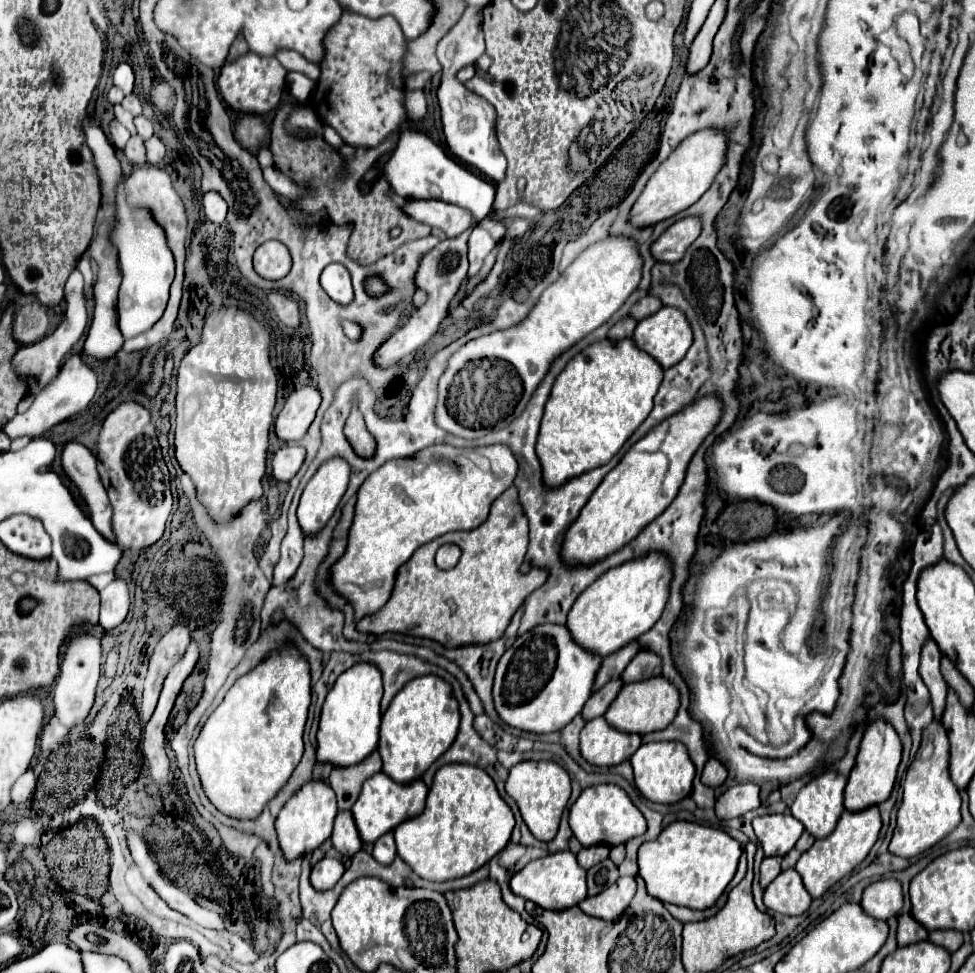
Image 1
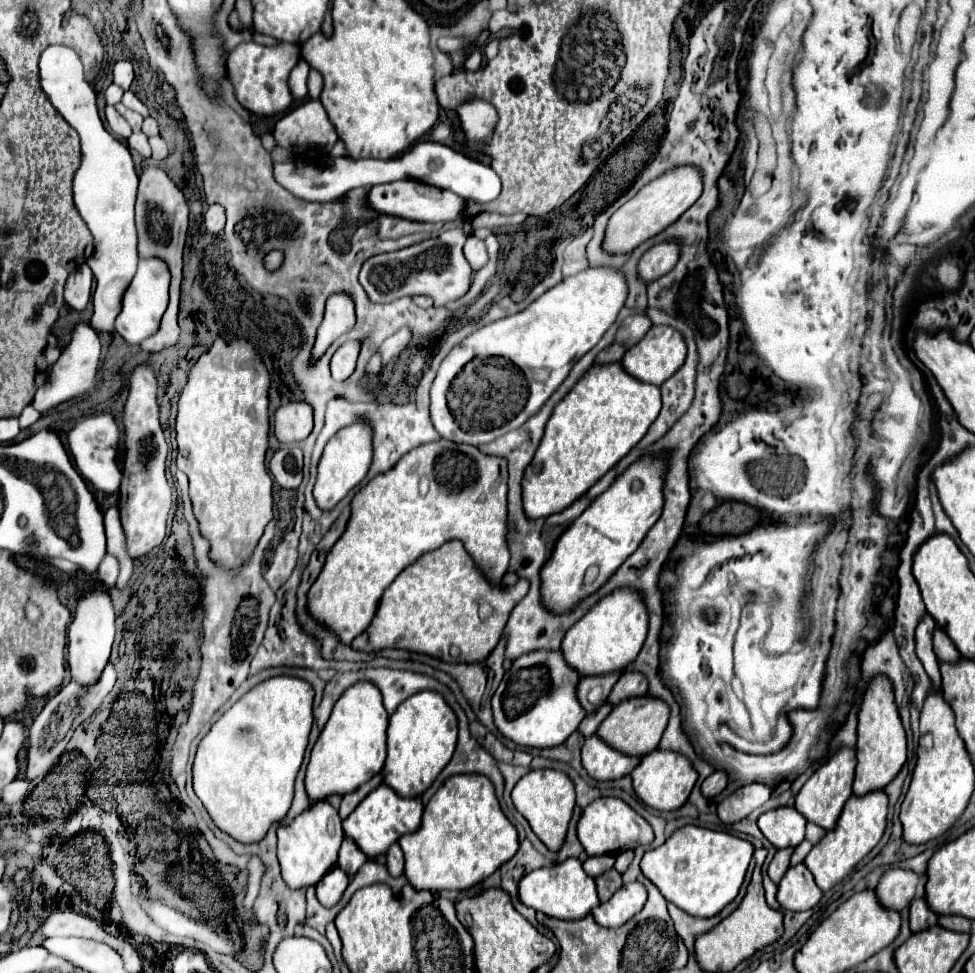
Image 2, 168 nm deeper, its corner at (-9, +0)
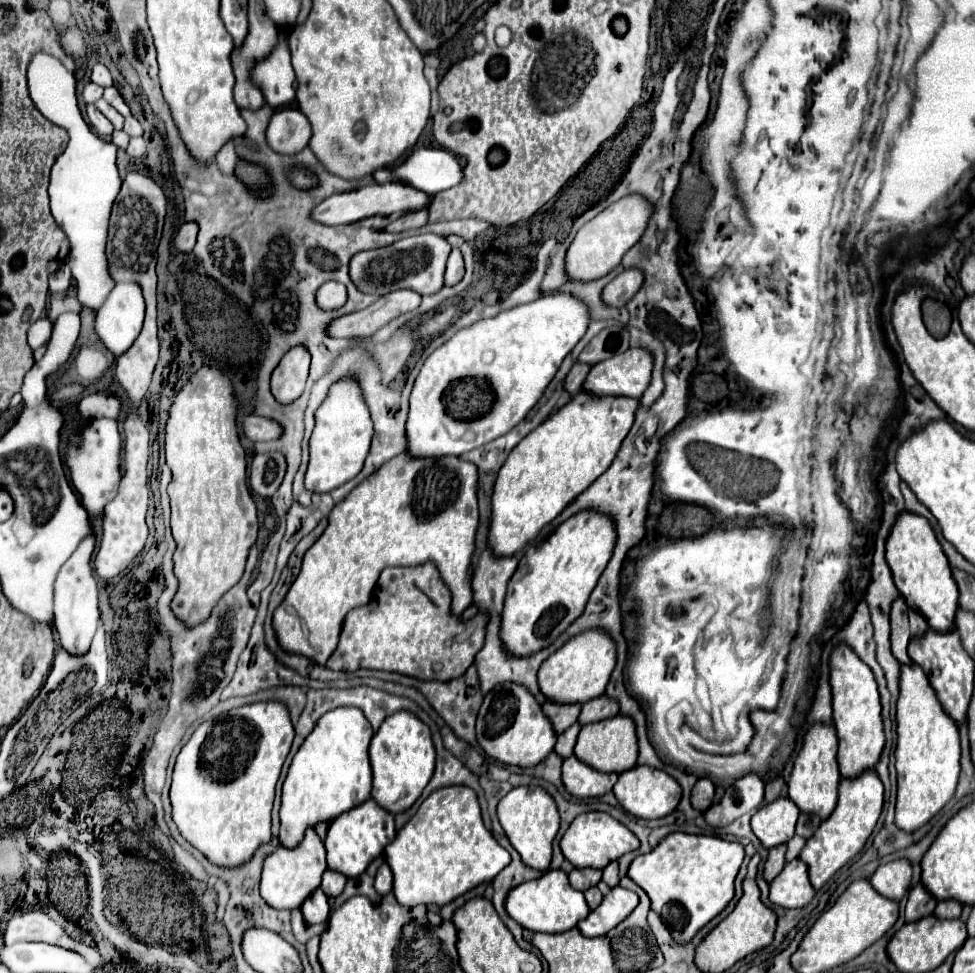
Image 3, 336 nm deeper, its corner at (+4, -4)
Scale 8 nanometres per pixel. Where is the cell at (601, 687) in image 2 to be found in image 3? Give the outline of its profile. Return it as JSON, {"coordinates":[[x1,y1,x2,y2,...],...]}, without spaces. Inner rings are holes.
{"coordinates":[[546,701,542,705,542,711,552,719,550,723,554,725,556,735,564,733,570,725,574,725,578,721,578,713,580,713,580,705,556,705]]}

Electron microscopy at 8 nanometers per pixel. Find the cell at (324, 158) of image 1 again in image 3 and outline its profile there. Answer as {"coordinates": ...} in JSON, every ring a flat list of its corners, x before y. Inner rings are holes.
{"coordinates":[[416,211,416,213,406,213,404,217,400,217,394,223,390,223,386,227,386,231,400,233,400,231,408,231,408,229,420,229,426,223,428,223,428,213,426,211]]}

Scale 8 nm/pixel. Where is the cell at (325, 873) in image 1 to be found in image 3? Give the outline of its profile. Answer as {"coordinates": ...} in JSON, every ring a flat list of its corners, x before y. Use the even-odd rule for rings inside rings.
{"coordinates":[[318,889,316,895,308,897,308,901,300,907,304,921,308,925,316,925,316,923,324,923,330,915,330,905,328,905,328,897,324,897,322,889]]}

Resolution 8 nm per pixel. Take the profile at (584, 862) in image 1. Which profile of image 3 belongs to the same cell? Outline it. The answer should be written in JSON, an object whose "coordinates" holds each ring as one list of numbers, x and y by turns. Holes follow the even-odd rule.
{"coordinates":[[574,869,570,875,570,885,578,891,586,891,594,885,598,885,598,881,602,879,602,871,600,869]]}

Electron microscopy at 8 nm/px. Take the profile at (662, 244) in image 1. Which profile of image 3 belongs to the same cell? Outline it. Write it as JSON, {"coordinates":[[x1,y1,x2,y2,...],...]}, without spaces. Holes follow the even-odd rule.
{"coordinates":[[626,269,624,273,620,273,616,279,612,279,604,291,602,291,602,301,606,307,624,307,632,295,636,293,636,289,640,289,644,277,638,269]]}

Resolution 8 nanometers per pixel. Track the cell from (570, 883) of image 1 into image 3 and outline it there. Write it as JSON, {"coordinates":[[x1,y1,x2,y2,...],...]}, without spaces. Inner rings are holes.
{"coordinates":[[562,869,546,871,542,877,526,881,526,883,518,885,516,889,512,889,506,899,506,911,518,925,522,925,524,929,530,929,534,933,536,931,564,933,572,927,576,927,578,921,582,921,590,913,584,895,580,891,572,889,572,885,568,883,568,875]]}

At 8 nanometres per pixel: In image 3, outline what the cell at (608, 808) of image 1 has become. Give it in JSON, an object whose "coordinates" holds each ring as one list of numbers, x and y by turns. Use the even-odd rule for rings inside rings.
{"coordinates":[[590,811,590,813,582,813,578,815,572,825,568,827,566,835,560,841,562,853,564,857,574,865,574,867,592,867,592,869,604,869,610,861,620,859,624,853,636,851,640,847,640,841,636,839,636,835,626,829,620,821,616,821,614,817,610,817,608,813,598,813,598,811]]}

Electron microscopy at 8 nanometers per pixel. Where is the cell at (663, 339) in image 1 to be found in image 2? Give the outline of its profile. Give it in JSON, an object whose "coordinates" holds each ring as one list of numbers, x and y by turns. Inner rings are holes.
{"coordinates":[[653,325,647,331,647,335,623,355,621,363,629,375,633,375,645,383,661,385,665,379,669,379,683,365,685,357,687,357,687,345,685,345,683,333,679,333,667,325]]}

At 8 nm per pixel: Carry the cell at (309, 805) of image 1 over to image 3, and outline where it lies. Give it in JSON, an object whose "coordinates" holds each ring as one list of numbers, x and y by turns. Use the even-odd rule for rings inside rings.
{"coordinates":[[308,829,302,843,296,849,284,849,278,847,276,853,272,853,264,861,262,869,262,881,260,881,260,895,262,899,274,907,274,909,298,909,318,887,322,881,322,873,326,871,326,853,324,843,316,835,314,829]]}

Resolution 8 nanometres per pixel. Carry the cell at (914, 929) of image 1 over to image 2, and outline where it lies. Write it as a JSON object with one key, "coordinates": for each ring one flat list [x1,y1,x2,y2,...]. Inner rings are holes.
{"coordinates":[[915,899,911,903,911,915,909,915,909,925,913,933,931,929,937,925,937,915,933,911,929,911,925,899]]}

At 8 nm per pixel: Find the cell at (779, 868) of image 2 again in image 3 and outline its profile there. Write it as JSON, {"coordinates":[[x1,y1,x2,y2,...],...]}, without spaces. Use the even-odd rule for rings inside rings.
{"coordinates":[[776,845,770,849,770,855,768,855,768,861,764,865,764,879,770,883,786,865,786,859,784,859,784,853,786,853,786,845]]}

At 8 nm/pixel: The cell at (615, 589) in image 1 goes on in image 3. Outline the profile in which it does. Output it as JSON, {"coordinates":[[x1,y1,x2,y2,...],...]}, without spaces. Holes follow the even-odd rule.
{"coordinates":[[586,633,584,637,572,637,568,645,560,647,544,661,544,665,538,671,538,687,544,693,544,697,552,703,582,705,586,701,604,695,604,687,614,669,614,661,616,661,616,645,614,641,608,641,604,633]]}

